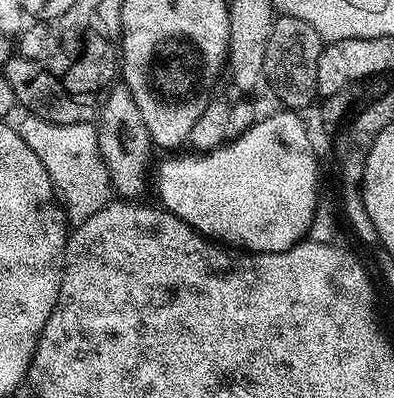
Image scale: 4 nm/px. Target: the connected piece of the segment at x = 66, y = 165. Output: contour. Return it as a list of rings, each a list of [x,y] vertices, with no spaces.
[[[25,116],[19,125],[21,139],[43,160],[54,191],[63,199],[63,209],[70,223],[91,220],[114,197],[113,182],[107,164],[99,152],[97,128],[92,121],[75,124],[53,124],[32,116]]]

